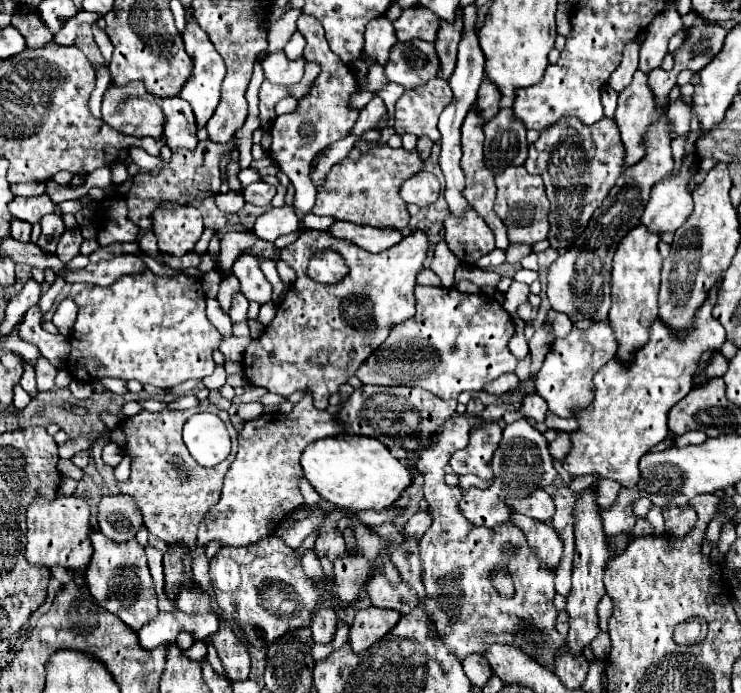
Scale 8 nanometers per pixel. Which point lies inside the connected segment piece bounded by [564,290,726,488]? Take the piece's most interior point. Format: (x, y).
(627, 417)

